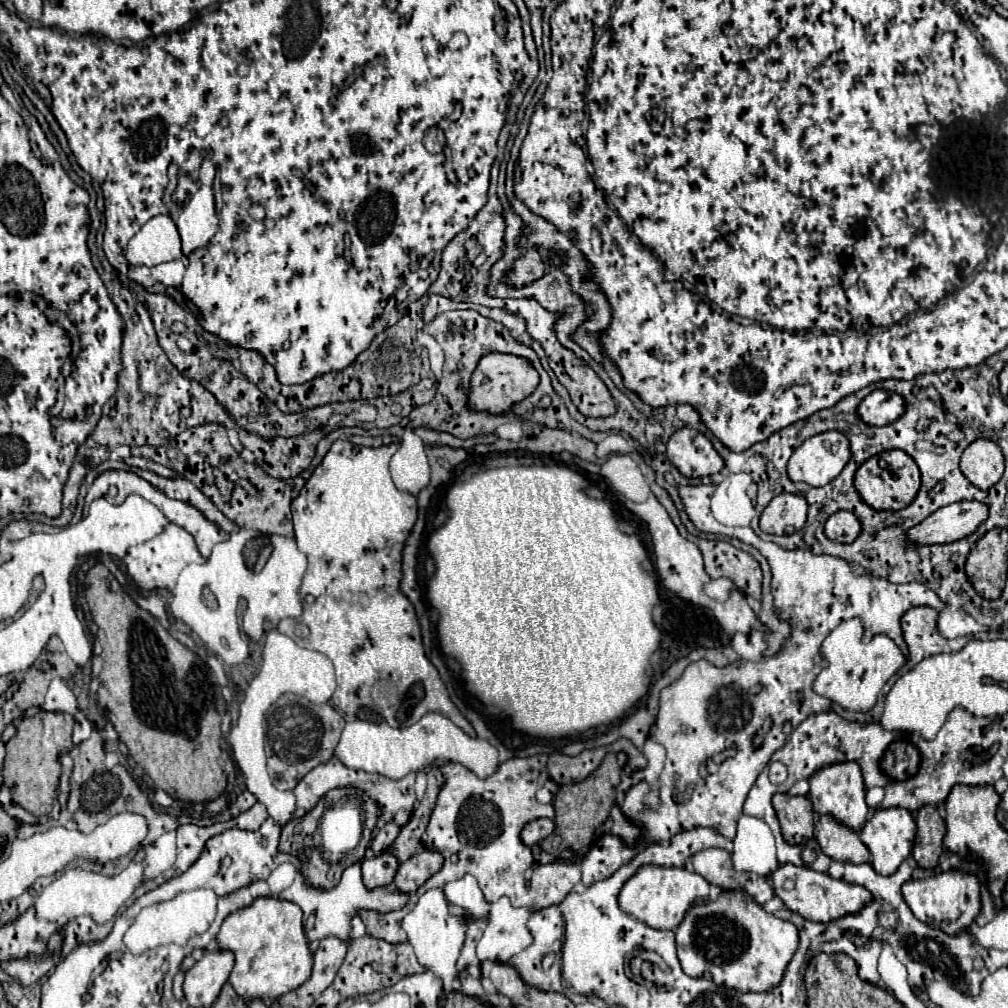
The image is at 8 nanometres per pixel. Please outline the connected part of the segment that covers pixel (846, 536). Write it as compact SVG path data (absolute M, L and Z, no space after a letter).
M837 511L825 523L825 535L837 543L853 543L861 533L857 517L849 511Z

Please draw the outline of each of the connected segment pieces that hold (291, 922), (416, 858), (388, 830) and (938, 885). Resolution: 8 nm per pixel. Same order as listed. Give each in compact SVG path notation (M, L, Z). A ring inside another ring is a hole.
M261 897L223 921L217 943L221 951L231 951L235 955L235 967L229 975L229 983L245 1003L253 999L277 999L301 987L307 977L311 977L313 955L303 933L301 917L303 911L299 905L275 897Z
M421 851L415 853L409 861L401 863L395 875L395 885L397 891L401 893L415 893L433 873L437 873L443 865L443 855L435 851Z
M387 823L385 827L381 827L375 835L375 839L371 841L371 851L375 855L381 855L383 851L387 851L391 847L391 843L395 841L395 837L399 835L399 827L395 823Z
M949 871L927 879L911 879L903 885L903 897L919 921L925 921L947 933L961 933L979 913L979 881L975 875Z

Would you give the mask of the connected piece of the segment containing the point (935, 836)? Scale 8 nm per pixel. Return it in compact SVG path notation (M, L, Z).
M923 807L917 811L917 839L913 847L913 859L921 869L933 869L943 853L945 823L935 807Z

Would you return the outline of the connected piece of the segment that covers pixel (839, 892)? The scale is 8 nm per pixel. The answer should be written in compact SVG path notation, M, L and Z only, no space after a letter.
M781 865L773 875L771 875L771 881L773 881L773 889L775 889L775 895L795 913L799 913L801 917L809 919L809 921L815 921L815 923L829 923L829 921L835 921L835 919L841 919L845 915L855 915L859 913L873 897L867 889L859 887L859 885L853 885L853 883L847 883L847 881L841 881L841 879L833 879L831 875L827 873L817 873L813 871L811 867L797 867L797 865Z

